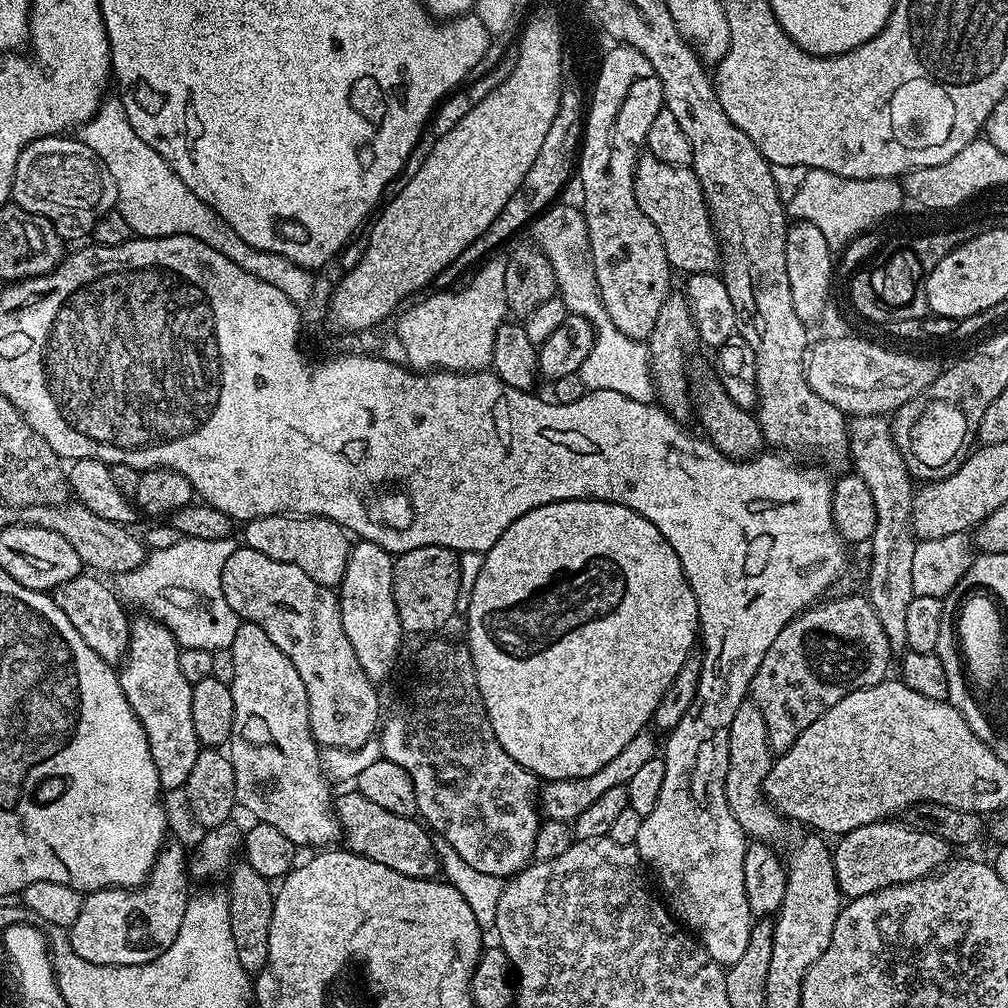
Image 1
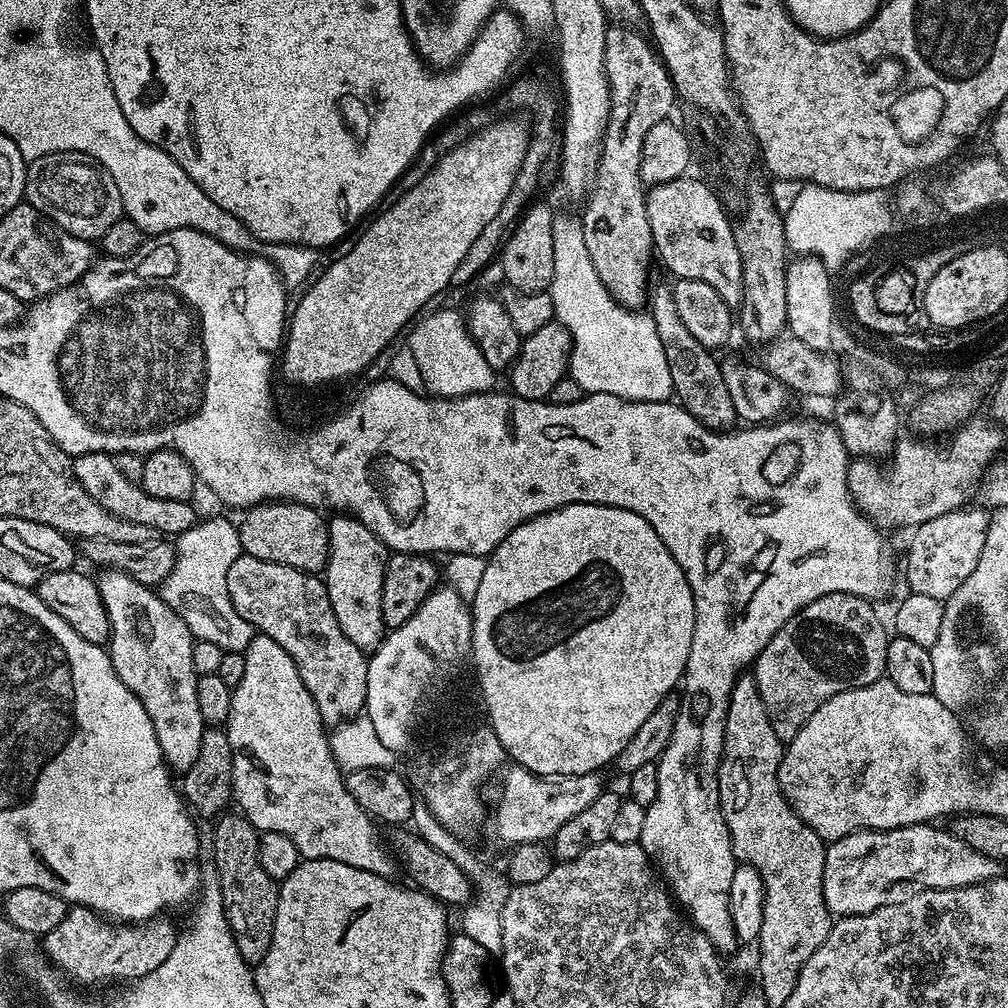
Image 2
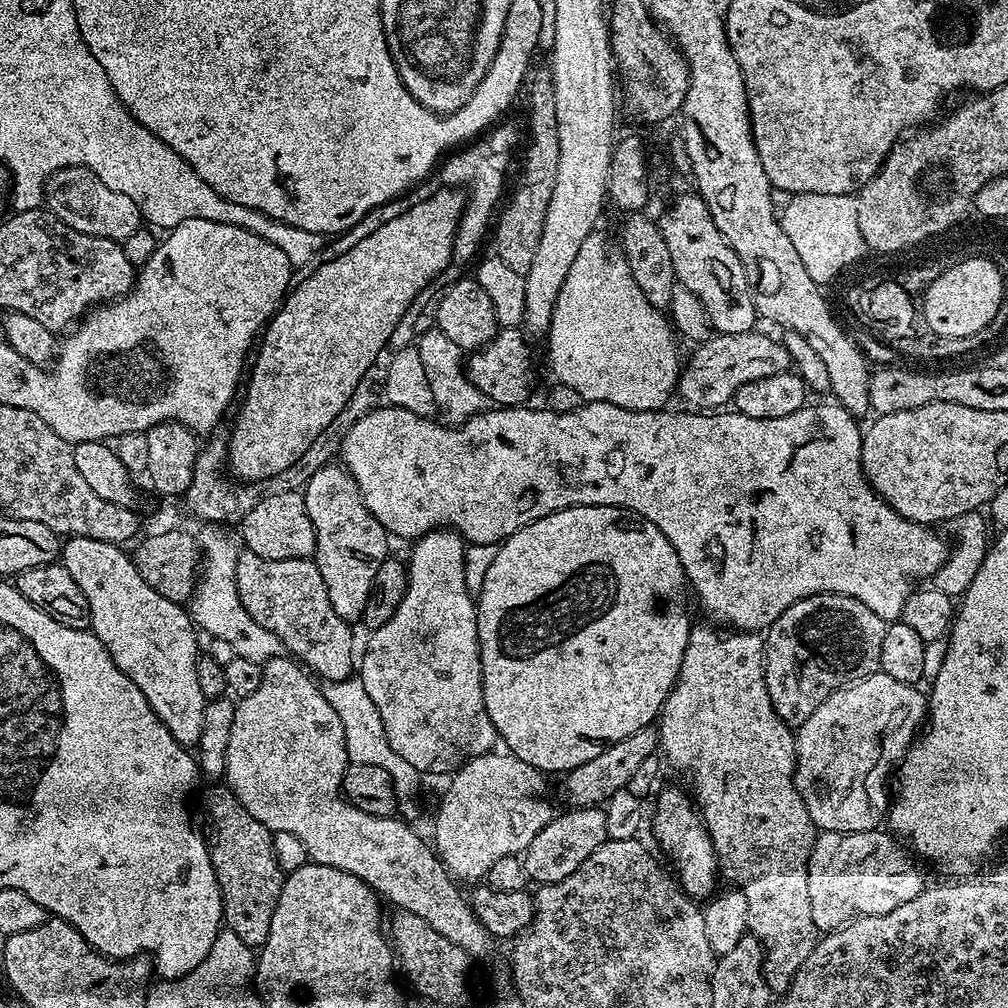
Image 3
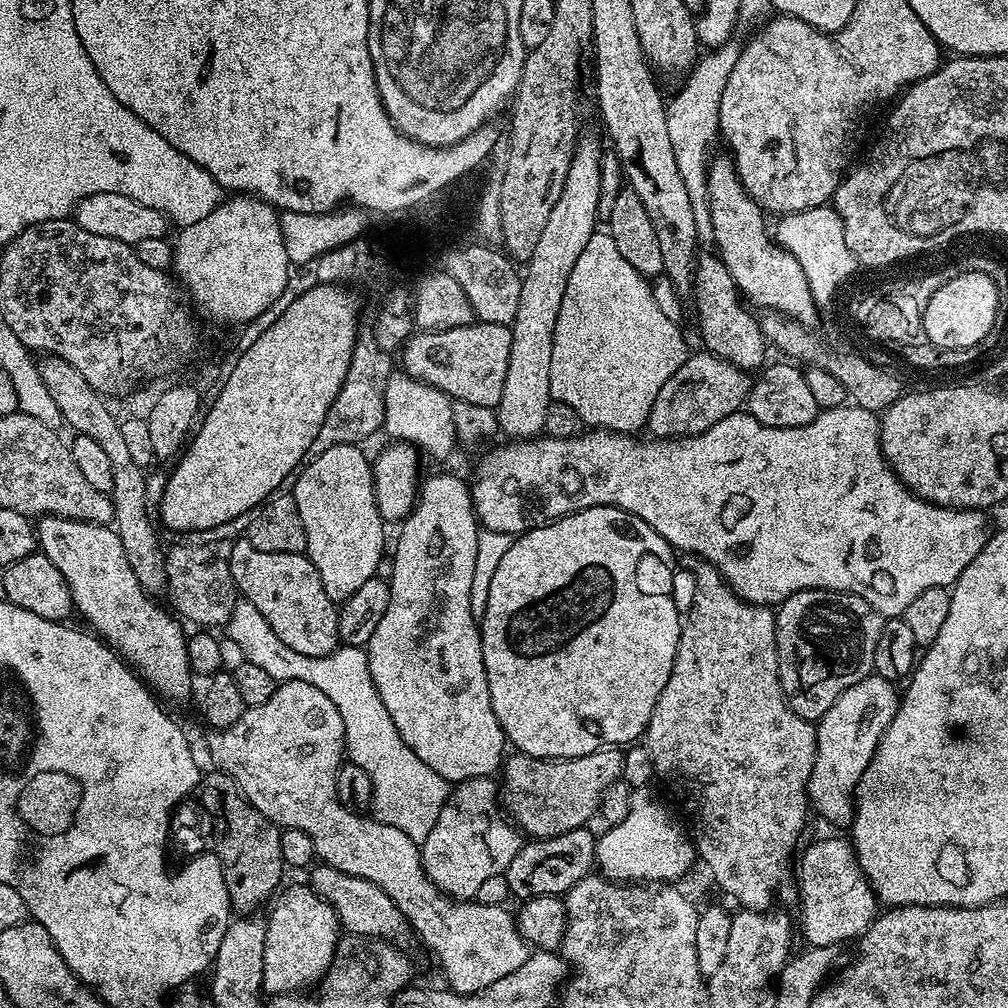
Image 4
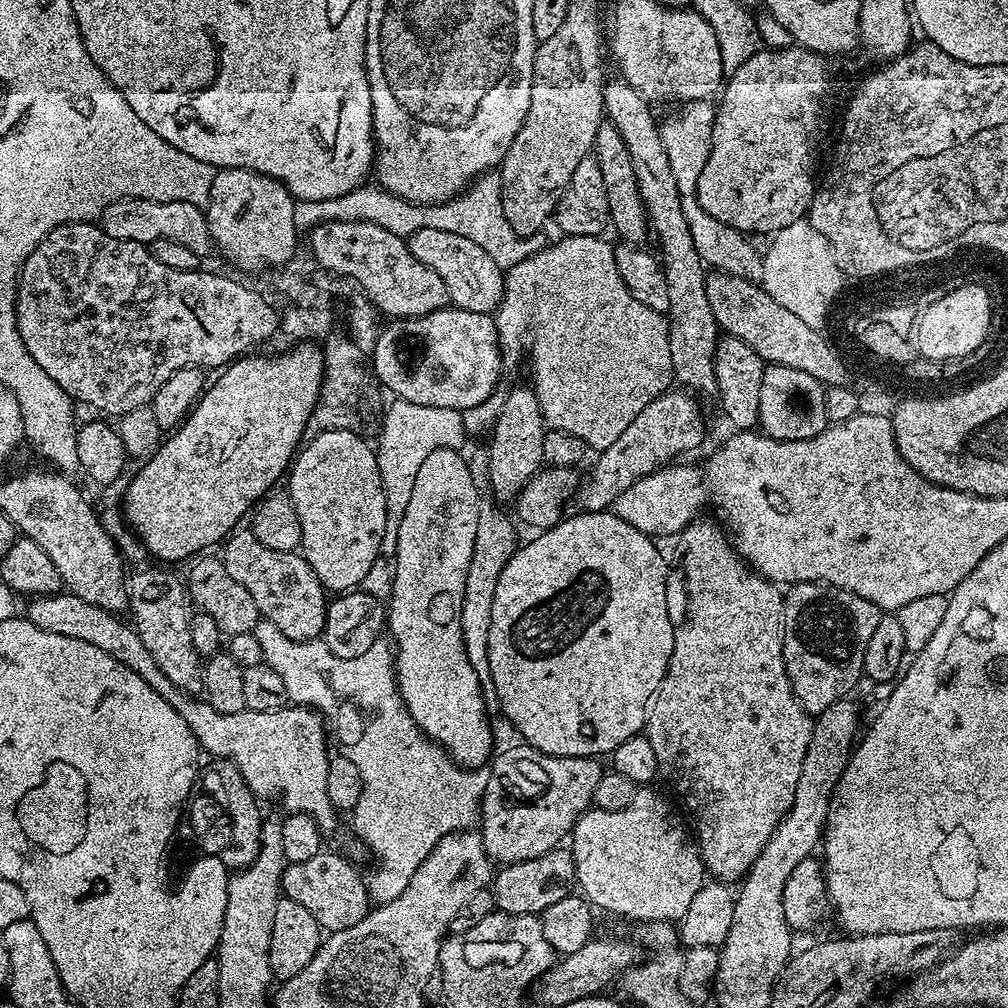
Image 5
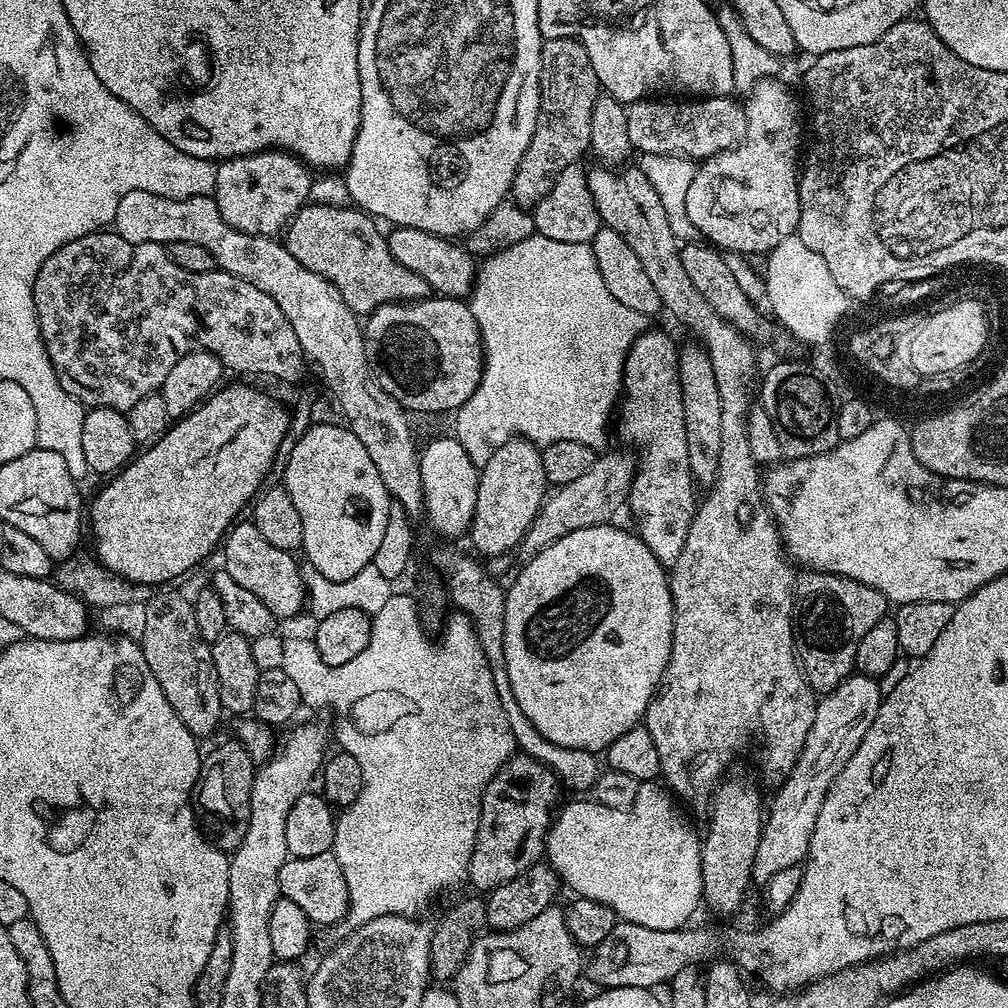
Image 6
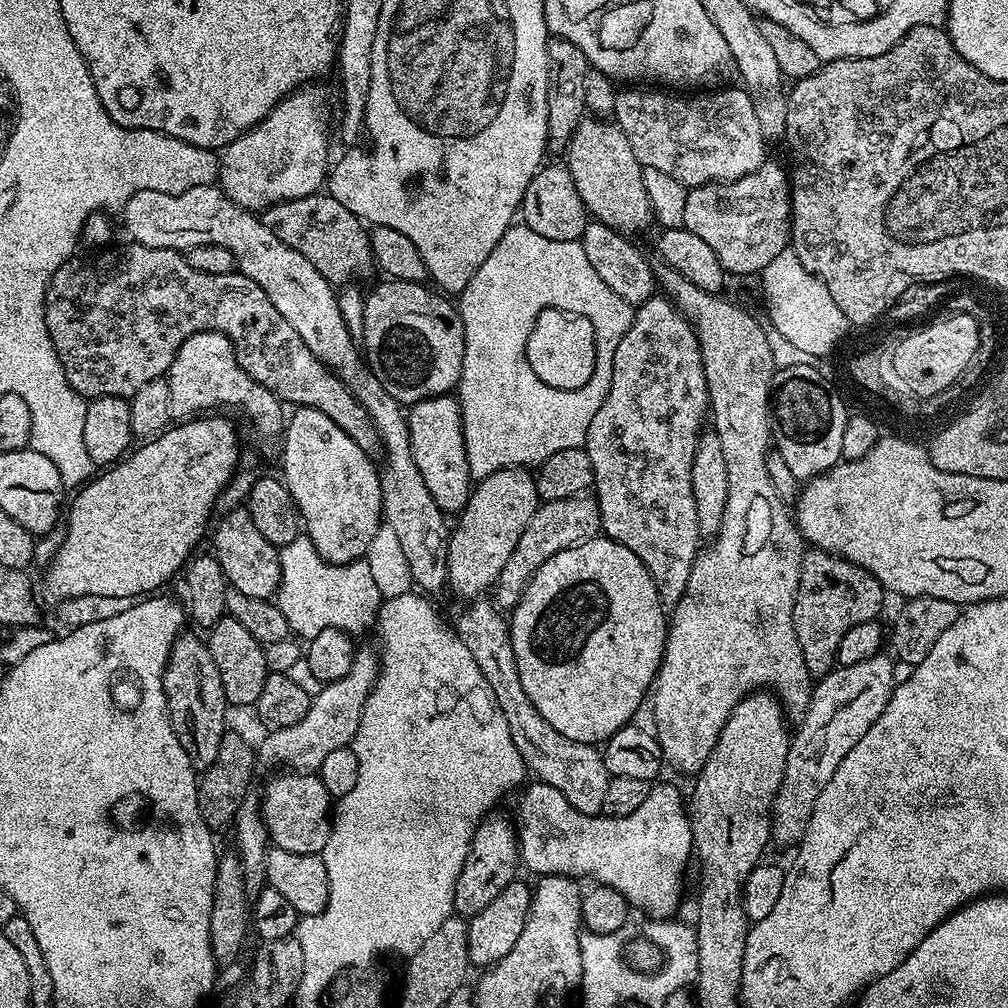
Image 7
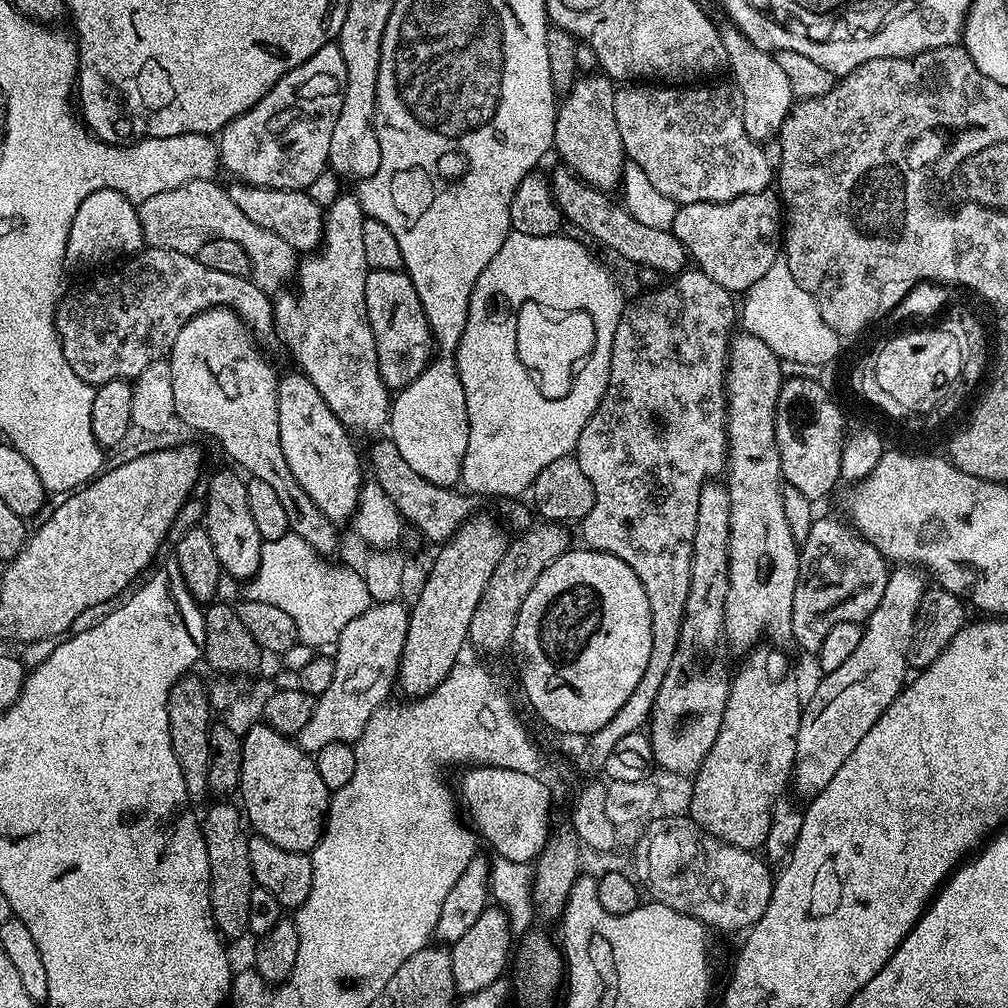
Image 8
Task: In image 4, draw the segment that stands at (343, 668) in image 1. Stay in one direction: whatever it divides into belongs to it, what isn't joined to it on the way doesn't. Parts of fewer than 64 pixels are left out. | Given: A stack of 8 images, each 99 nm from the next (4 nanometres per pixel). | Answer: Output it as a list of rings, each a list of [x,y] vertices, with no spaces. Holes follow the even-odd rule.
[[[246,538],[226,552],[228,569],[232,580],[236,583],[237,593],[249,600],[262,618],[270,622],[270,630],[290,646],[290,650],[298,650],[298,654],[311,656],[328,656],[341,647],[338,634],[337,601],[326,594],[322,587],[322,578],[318,578],[318,570],[308,560],[304,552],[294,554],[274,554],[266,550],[258,550]]]

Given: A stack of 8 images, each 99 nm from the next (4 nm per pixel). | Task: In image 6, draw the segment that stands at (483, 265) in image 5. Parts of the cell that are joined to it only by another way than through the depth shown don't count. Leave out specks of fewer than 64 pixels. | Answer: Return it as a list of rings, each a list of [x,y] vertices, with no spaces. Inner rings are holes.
[[[393,227],[387,233],[390,254],[406,266],[406,270],[414,270],[426,283],[433,293],[441,296],[454,296],[464,298],[472,291],[472,285],[476,282],[478,271],[477,261],[473,253],[463,243],[449,242],[445,237],[435,236],[421,228],[397,228]]]

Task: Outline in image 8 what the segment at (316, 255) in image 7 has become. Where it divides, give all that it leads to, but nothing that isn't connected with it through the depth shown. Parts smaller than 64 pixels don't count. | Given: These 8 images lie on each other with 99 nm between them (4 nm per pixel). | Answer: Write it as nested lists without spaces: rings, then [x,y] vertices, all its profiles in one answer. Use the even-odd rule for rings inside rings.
[[[232,182],[227,185],[230,199],[246,218],[250,218],[257,226],[266,226],[266,230],[274,230],[278,238],[290,242],[297,254],[311,254],[320,247],[324,239],[325,209],[315,204],[304,190],[282,190],[254,186],[243,182]]]

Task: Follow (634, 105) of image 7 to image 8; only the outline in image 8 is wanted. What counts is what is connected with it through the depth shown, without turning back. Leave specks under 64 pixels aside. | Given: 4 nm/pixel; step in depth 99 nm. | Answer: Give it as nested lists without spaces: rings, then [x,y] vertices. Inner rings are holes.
[[[636,82],[631,86],[624,86],[619,89],[614,98],[614,118],[618,118],[618,134],[622,134],[622,146],[624,155],[633,164],[637,164],[650,178],[650,183],[656,187],[666,198],[670,198],[677,204],[693,204],[694,202],[730,202],[742,194],[754,194],[765,191],[774,180],[774,164],[768,161],[768,156],[763,152],[757,141],[751,140],[746,134],[746,126],[742,124],[742,102],[740,94],[731,83],[712,84],[716,82],[704,82],[699,86],[657,86],[652,82]]]

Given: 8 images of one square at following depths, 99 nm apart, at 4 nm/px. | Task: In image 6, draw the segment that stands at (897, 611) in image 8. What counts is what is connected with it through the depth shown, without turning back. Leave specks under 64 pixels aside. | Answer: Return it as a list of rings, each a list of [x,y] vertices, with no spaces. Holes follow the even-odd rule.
[[[853,674],[833,692],[825,692],[819,697],[814,726],[810,726],[810,734],[806,734],[806,746],[802,746],[802,754],[798,754],[798,762],[794,762],[787,772],[783,784],[775,789],[772,805],[766,808],[764,829],[752,867],[752,878],[757,885],[767,884],[778,870],[805,863],[826,790],[830,790],[830,782],[838,778],[842,766],[850,762],[850,754],[858,750],[862,738],[866,738],[866,730],[870,730],[870,722],[874,722],[880,709],[882,688],[880,692],[876,684],[879,683],[871,676]]]

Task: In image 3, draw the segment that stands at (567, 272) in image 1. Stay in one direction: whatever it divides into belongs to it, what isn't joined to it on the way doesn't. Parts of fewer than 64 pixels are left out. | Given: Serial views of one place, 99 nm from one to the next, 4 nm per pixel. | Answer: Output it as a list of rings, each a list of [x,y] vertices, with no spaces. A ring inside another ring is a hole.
[[[597,230],[591,232],[582,242],[582,250],[578,250],[578,258],[574,258],[574,266],[570,266],[570,274],[566,274],[566,282],[562,286],[562,294],[558,294],[556,303],[556,313],[552,319],[552,326],[547,333],[548,339],[548,360],[552,363],[552,372],[557,381],[565,383],[571,389],[578,390],[582,394],[585,402],[593,400],[594,402],[608,402],[614,406],[622,406],[626,410],[638,410],[639,412],[655,412],[663,409],[668,399],[673,399],[674,393],[678,388],[678,377],[682,371],[682,356],[676,353],[676,340],[673,325],[665,316],[663,311],[656,309],[646,300],[644,294],[638,288],[638,283],[634,282],[631,276],[630,266],[624,260],[619,251],[612,252],[610,245],[604,241],[603,231]]]

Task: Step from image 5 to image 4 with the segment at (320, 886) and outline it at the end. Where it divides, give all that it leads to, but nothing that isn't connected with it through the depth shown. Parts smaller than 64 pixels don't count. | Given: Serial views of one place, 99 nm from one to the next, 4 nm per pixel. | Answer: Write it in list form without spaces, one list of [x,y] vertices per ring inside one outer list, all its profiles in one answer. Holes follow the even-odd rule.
[[[317,863],[311,872],[312,891],[317,892],[336,911],[340,927],[345,933],[365,938],[396,938],[392,936],[406,928],[405,918],[398,906],[381,888],[374,886],[374,882],[366,882],[366,878],[354,878],[354,874],[334,870],[334,866],[329,864]]]

